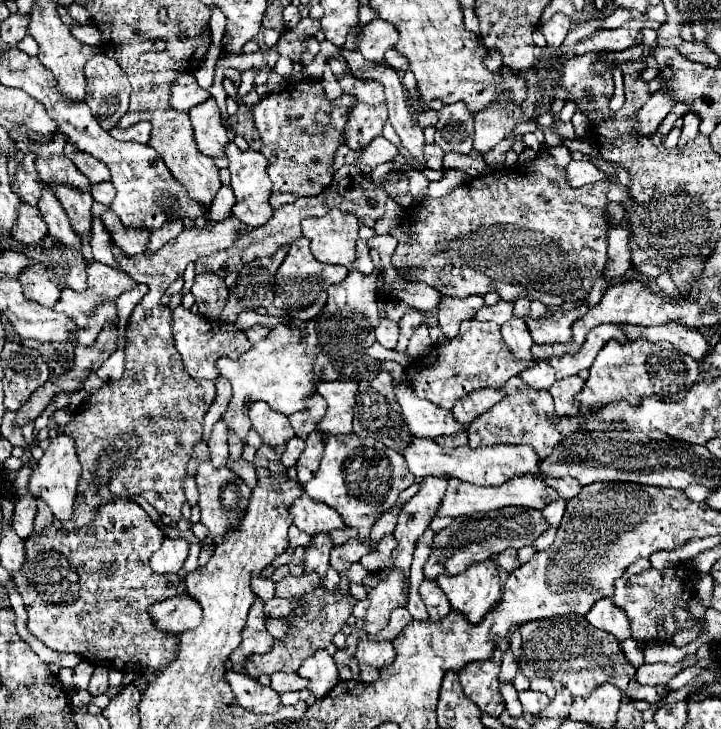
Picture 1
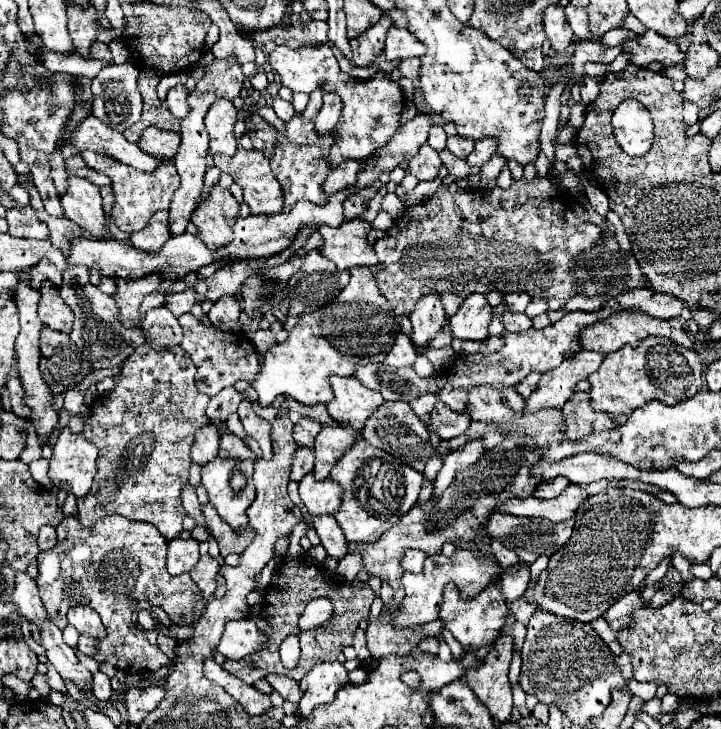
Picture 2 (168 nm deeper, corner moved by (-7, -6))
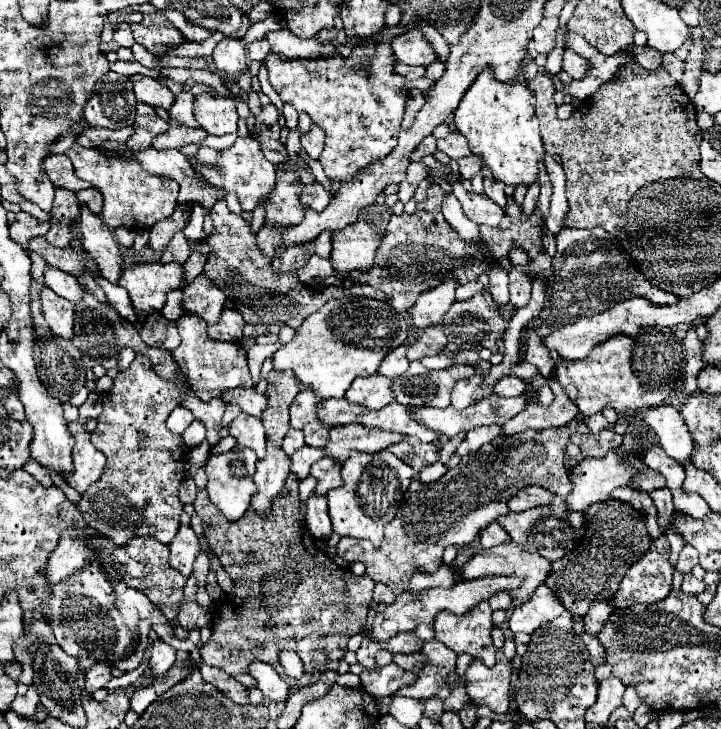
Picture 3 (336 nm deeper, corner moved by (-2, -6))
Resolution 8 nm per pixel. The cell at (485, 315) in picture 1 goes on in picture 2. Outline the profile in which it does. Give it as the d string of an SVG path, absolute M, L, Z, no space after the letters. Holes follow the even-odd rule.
M507 293L505 299L507 299L507 307L509 307L509 311L517 311L517 313L525 311L527 303L531 301L531 297L529 297L527 293Z

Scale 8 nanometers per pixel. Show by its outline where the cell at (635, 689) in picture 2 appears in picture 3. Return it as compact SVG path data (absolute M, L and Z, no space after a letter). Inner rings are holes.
M628 687L626 695L624 695L624 707L628 711L636 711L640 707L640 703L642 703L642 699L638 697L638 691L634 687Z

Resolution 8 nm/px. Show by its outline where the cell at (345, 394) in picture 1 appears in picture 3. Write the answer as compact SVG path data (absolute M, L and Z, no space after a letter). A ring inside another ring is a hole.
M370 375L370 377L360 377L352 381L352 387L344 395L350 403L364 405L368 409L380 409L386 407L388 403L394 401L392 393L392 381L382 377L382 375Z

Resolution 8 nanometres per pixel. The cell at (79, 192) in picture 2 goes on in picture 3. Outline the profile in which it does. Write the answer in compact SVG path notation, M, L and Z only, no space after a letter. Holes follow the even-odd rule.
M82 205L78 227L80 227L82 247L98 263L102 277L106 277L110 283L116 283L120 277L122 257L118 241L112 235L112 229L104 227L102 219L96 213L92 213L86 205Z

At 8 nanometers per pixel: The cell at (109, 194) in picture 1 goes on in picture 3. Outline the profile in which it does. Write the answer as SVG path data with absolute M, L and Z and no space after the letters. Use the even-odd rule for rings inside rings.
M94 187L92 189L86 189L86 191L80 191L80 193L76 193L76 197L78 197L78 201L80 203L84 203L84 205L88 205L88 209L92 211L92 213L100 213L102 211L102 195L100 195L100 191L96 191Z

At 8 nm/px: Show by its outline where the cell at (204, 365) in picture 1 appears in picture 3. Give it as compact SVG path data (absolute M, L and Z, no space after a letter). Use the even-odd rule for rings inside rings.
M182 313L182 317L176 321L178 333L182 337L182 343L172 351L174 359L182 367L182 371L188 375L188 383L196 397L202 401L210 401L212 397L220 397L226 389L234 387L244 387L252 389L252 377L246 365L246 351L244 347L236 343L224 343L224 341L214 341L206 333L206 323L194 313Z

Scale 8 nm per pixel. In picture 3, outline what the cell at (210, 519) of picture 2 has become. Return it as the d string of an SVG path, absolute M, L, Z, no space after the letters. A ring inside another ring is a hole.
M290 473L286 481L288 497L276 499L272 507L272 515L258 517L254 509L250 507L242 519L230 523L224 519L224 515L210 503L206 491L198 491L194 509L198 517L204 521L204 535L208 539L208 545L218 555L220 565L234 581L234 591L224 593L216 603L214 609L218 613L216 627L212 629L210 641L200 649L202 661L206 665L218 667L226 671L228 675L236 677L240 673L248 673L248 667L252 661L264 661L270 663L278 675L290 685L290 687L306 687L314 669L320 669L322 665L328 665L332 661L338 661L346 653L348 639L362 631L368 617L368 605L372 601L374 581L368 575L356 577L348 567L336 565L326 551L322 551L312 535L306 531L306 527L300 523L300 497L298 497L298 483L296 475ZM282 649L292 649L300 655L304 661L304 675L300 679L290 679L284 669L278 663L278 653Z

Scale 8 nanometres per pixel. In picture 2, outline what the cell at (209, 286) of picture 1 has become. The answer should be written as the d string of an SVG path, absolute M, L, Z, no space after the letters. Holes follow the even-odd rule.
M227 295L211 307L207 317L209 317L211 325L221 331L237 331L239 329L239 315L241 315L239 301L235 297Z

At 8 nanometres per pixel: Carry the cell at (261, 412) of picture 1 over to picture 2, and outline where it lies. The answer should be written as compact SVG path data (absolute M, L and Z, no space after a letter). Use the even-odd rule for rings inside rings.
M247 399L241 401L237 415L239 415L247 435L253 437L259 443L259 447L263 451L263 459L271 459L273 457L273 449L271 449L271 425L265 419L261 419L259 415L255 415L255 411L253 411L253 407L251 407L251 403Z

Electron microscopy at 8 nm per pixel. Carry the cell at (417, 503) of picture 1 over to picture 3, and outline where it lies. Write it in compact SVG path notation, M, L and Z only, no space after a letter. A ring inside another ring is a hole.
M492 425L492 427L476 427L476 429L468 431L466 437L464 437L464 441L458 445L456 455L458 457L464 457L468 453L478 451L484 443L490 443L498 433L500 433L500 427L498 425Z

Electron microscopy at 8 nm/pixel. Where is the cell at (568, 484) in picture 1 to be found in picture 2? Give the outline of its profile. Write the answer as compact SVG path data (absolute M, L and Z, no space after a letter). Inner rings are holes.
M557 477L557 479L551 479L551 481L543 481L533 491L533 497L537 497L537 499L553 499L553 497L561 495L561 491L565 491L565 487L569 487L569 481L565 477Z

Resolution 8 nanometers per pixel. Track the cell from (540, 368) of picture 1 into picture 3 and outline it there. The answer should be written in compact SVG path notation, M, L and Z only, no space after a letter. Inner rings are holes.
M504 377L494 387L494 393L500 397L518 397L524 391L526 391L526 381L518 377Z

